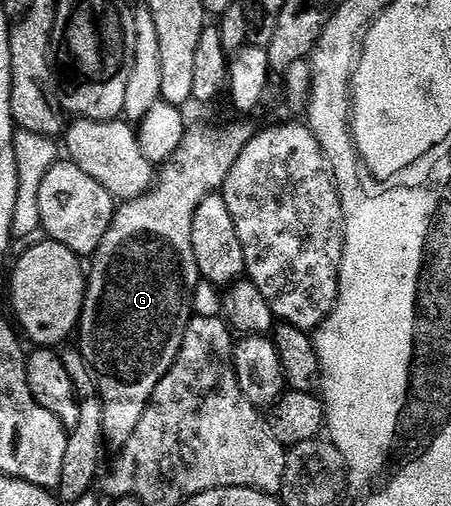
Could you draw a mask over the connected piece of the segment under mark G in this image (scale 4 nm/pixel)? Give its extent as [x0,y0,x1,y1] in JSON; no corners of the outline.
[76,125,252,447]

